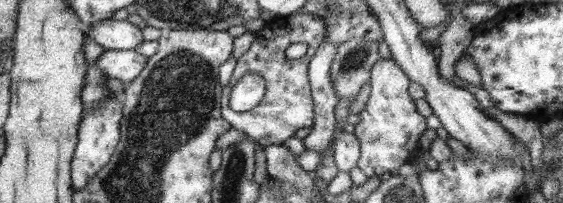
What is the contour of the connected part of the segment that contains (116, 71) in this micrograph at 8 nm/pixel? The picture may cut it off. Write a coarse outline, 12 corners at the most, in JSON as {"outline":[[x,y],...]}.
{"outline":[[104,50],[95,62],[106,78],[130,83],[148,58],[134,50]]}

